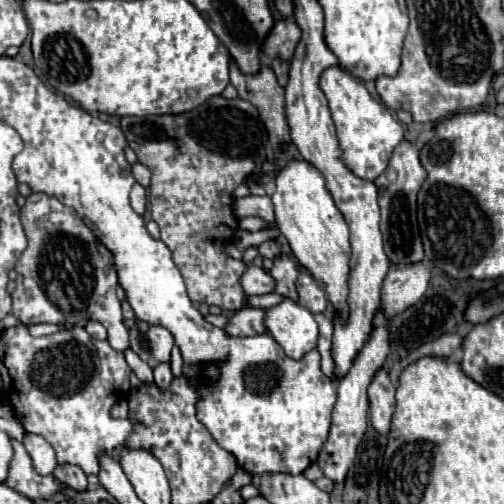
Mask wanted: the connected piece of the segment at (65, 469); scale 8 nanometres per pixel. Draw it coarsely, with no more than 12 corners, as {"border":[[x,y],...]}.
{"border":[[57,465],[53,475],[77,493],[87,491],[87,475],[75,465]]}

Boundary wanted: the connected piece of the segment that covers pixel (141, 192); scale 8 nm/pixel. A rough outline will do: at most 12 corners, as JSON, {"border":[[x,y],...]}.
{"border":[[135,183],[131,189],[131,205],[137,213],[145,213],[147,191]]}

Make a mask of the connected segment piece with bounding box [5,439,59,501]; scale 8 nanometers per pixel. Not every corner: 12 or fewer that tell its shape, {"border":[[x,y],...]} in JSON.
{"border":[[11,439],[7,485],[27,499],[49,499],[59,483],[39,475],[21,441]]}

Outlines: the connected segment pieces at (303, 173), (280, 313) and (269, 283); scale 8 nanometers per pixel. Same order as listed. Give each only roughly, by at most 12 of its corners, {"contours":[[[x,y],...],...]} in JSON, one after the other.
{"contours":[[[311,163],[277,173],[275,221],[349,315],[349,227]],[[291,299],[265,325],[291,359],[317,347],[313,313]],[[249,265],[241,277],[247,295],[275,291],[275,279],[263,267]]]}

